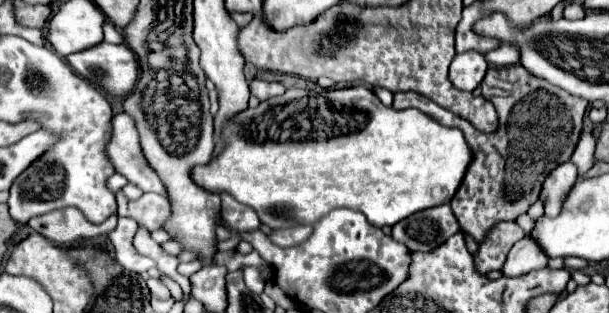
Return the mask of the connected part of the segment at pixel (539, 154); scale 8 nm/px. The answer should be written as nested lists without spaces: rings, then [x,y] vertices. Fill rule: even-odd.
[[[519,64],[509,68],[489,68],[481,82],[481,92],[487,100],[495,104],[499,114],[499,128],[493,134],[479,132],[475,126],[471,126],[469,120],[459,118],[457,114],[445,108],[439,108],[439,104],[417,92],[397,92],[393,98],[395,110],[405,110],[413,106],[437,118],[437,122],[445,126],[457,126],[463,130],[465,140],[473,150],[473,162],[469,164],[463,184],[459,186],[457,194],[451,200],[451,208],[461,224],[461,230],[469,234],[477,244],[483,242],[489,228],[505,220],[517,220],[517,216],[525,214],[529,206],[539,198],[541,186],[549,176],[549,172],[571,158],[583,130],[583,114],[589,106],[587,100],[575,98],[563,88],[555,88],[549,82],[529,76],[525,68],[521,68]],[[547,90],[557,90],[557,102],[555,94]],[[521,100],[523,108],[519,110],[517,126],[511,122],[511,140],[509,140],[507,134],[509,116],[513,116],[513,110]],[[509,142],[511,144],[519,142],[519,146],[511,146],[511,160],[507,160]]]

